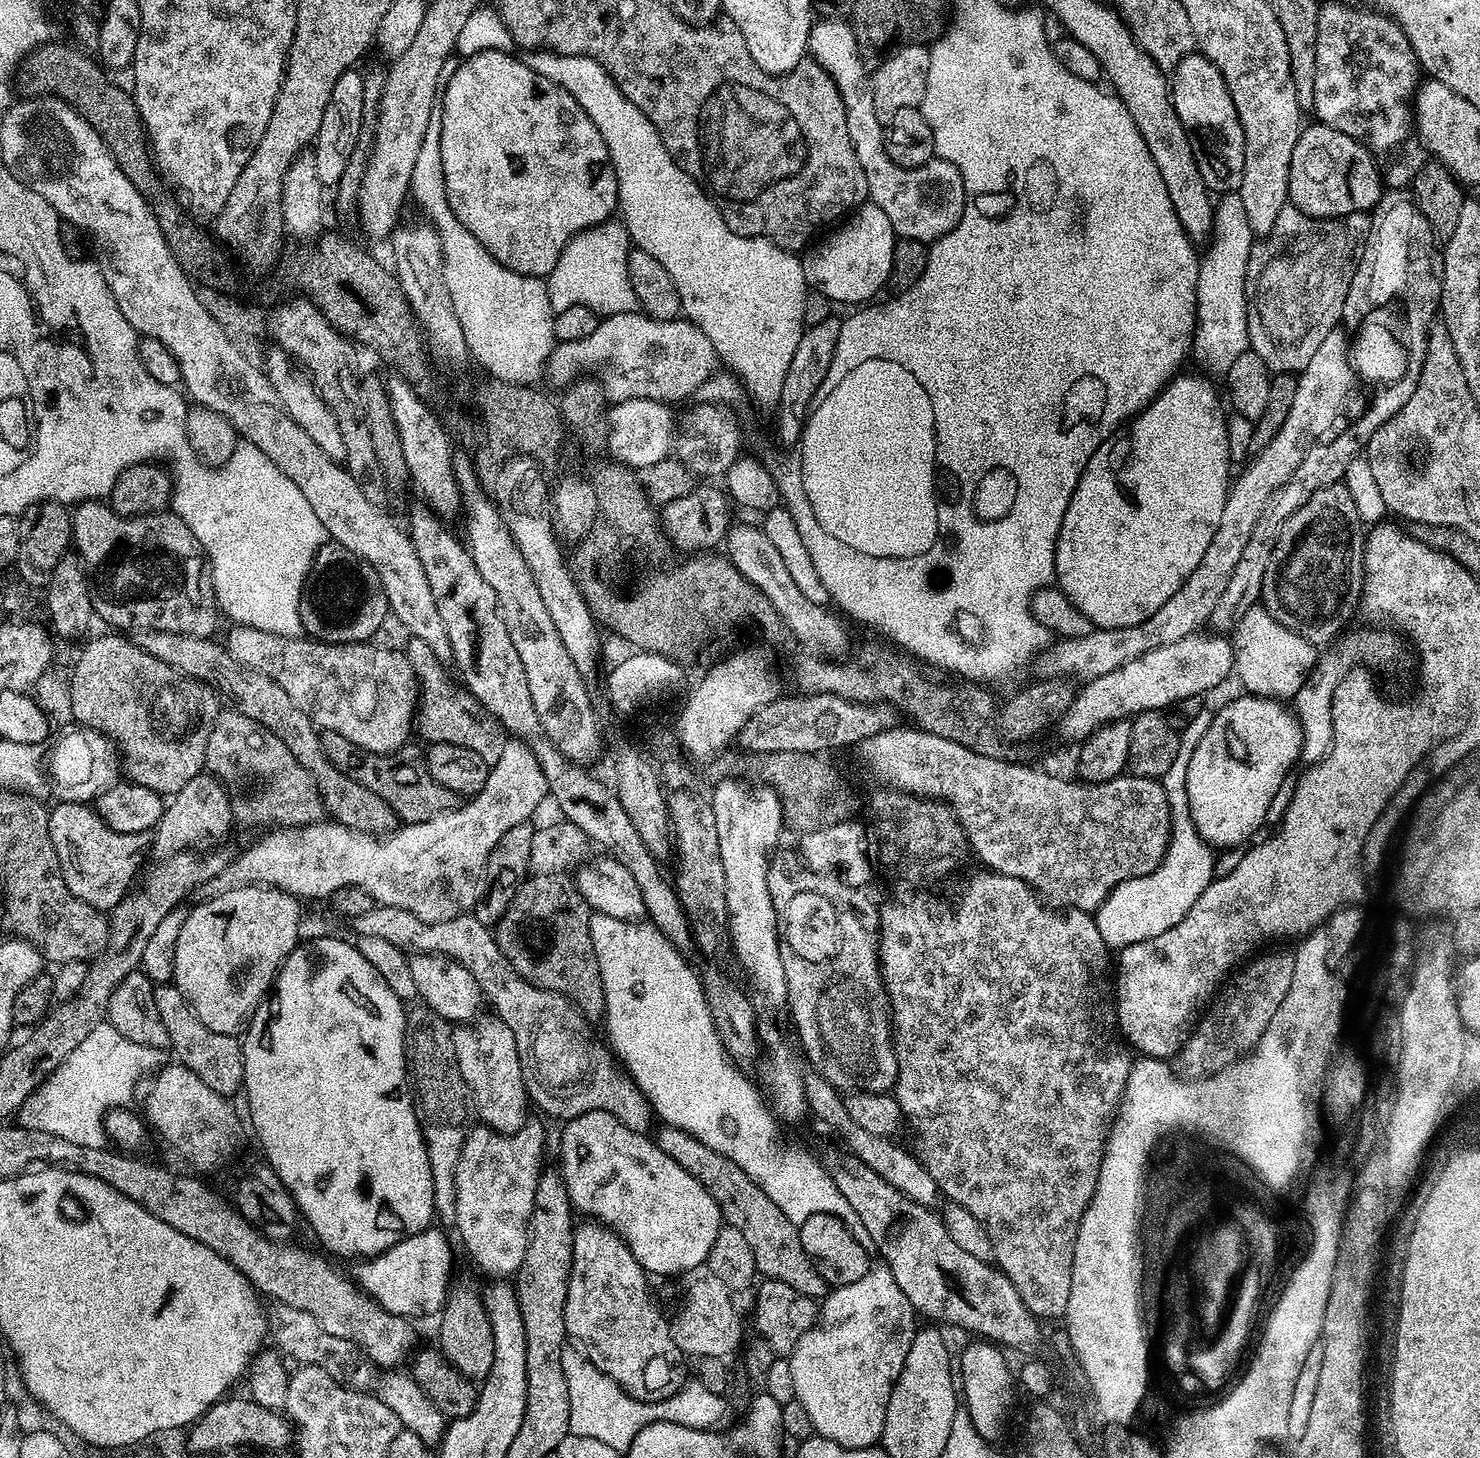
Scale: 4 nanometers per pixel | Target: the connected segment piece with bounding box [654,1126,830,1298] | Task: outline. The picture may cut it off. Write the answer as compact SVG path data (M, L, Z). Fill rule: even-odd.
M667 1126L661 1129L654 1136L656 1145L708 1191L718 1206L723 1223L745 1235L746 1242L750 1242L750 1250L754 1250L757 1273L769 1280L786 1282L786 1286L798 1290L798 1294L813 1298L827 1296L830 1286L806 1254L799 1227L790 1222L790 1218L786 1218L786 1214L782 1214L782 1210L770 1202L770 1198L766 1198L764 1191L739 1166L734 1166L730 1158L722 1158L722 1154L710 1150L710 1146L686 1134L686 1130Z

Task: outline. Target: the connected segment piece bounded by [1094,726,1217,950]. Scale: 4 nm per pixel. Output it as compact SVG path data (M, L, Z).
M1190 726L1179 729L1178 755L1162 778L1166 798L1172 807L1172 841L1168 844L1167 854L1150 874L1119 884L1094 913L1098 930L1109 949L1119 950L1132 942L1154 938L1162 934L1162 930L1170 930L1175 921L1186 918L1186 910L1198 902L1198 894L1202 894L1202 890L1210 886L1217 875L1217 853L1198 834L1192 815L1188 812L1186 770L1190 770L1190 758L1194 758L1194 750L1198 742L1202 742L1201 731L1193 730Z

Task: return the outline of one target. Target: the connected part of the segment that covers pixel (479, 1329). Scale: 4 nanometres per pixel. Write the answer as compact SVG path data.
M464 1284L461 1288L453 1287L448 1294L448 1300L444 1303L439 1313L440 1319L440 1345L438 1351L457 1372L468 1377L469 1381L480 1382L490 1374L490 1366L494 1366L494 1334L490 1326L488 1311L484 1308L484 1297L472 1284Z

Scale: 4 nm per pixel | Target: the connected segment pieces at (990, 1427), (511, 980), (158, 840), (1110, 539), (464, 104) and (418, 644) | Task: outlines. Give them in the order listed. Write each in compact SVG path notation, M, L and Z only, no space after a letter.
M983 1338L971 1342L973 1344L966 1345L964 1353L958 1356L958 1384L962 1389L962 1404L970 1414L970 1422L974 1422L974 1430L978 1430L984 1440L996 1442L1004 1432L1004 1423L1012 1412L1012 1399L1018 1393L1014 1383L1014 1368L1004 1361L1005 1353L997 1345Z
M381 904L373 906L366 914L351 921L350 927L356 936L386 938L386 942L394 942L394 946L412 954L447 956L450 960L456 960L466 970L470 970L470 974L474 974L474 982L478 982L483 999L487 1003L489 1000L496 1011L493 1013L499 1020L506 1022L506 1026L510 1026L510 1034L514 1034L514 1046L518 1050L518 1062L522 1066L522 1078L528 1091L528 1099L535 1107L537 1104L546 1115L553 1116L554 1119L560 1120L559 1122L567 1122L582 1114L609 1112L614 1114L614 1118L618 1118L618 1122L622 1122L622 1126L630 1130L642 1133L649 1131L648 1127L651 1126L652 1120L654 1121L652 1105L648 1103L636 1081L614 1059L611 1047L601 1037L601 1041L596 1037L596 1032L592 1029L595 1027L584 1017L584 1013L562 994L542 990L523 980L502 954L493 929L478 922L475 914L465 914L441 924L427 924L406 910Z
M201 774L190 778L176 796L165 803L164 813L154 829L152 852L157 857L173 856L176 852L196 850L207 840L220 840L234 825L232 804L224 785L211 774Z
M1177 375L1169 380L1165 388L1137 416L1127 421L1126 426L1121 427L1115 436L1102 442L1098 450L1094 450L1090 462L1086 462L1082 470L1082 478L1078 478L1078 486L1074 486L1070 506L1066 508L1066 518L1062 518L1056 543L1054 580L1069 602L1077 607L1096 628L1138 626L1146 622L1146 618L1150 618L1150 614L1155 614L1170 598L1174 598L1174 594L1178 594L1178 586L1182 586L1182 582L1186 582L1186 578L1194 574L1198 562L1202 562L1202 554L1206 554L1206 549L1210 546L1210 538L1214 538L1218 530L1222 510L1226 510L1226 498L1230 487L1228 459L1232 456L1232 444L1228 441L1228 424L1220 420L1224 416L1225 405L1222 403L1221 393L1220 396L1216 393L1216 388L1210 381L1203 380L1200 376L1184 375Z
M486 50L476 52L472 56L463 57L457 63L447 84L442 88L442 99L444 109L442 110L442 134L440 135L440 145L442 146L442 174L446 178L446 190L448 191L448 201L450 210L454 210L454 218L486 246L486 250L502 266L514 270L523 276L539 276L546 278L554 270L555 263L562 254L562 250L583 228L590 228L593 224L600 224L609 219L618 208L618 182L616 181L616 171L612 165L612 159L608 153L606 142L602 142L602 134L598 134L598 126L586 118L586 110L562 90L550 78L530 70L530 66L523 60L515 60L515 55L498 50Z
M414 636L407 642L409 644L408 648L406 647L406 655L413 670L416 671L418 681L418 719L414 724L418 736L420 732L421 738L428 744L453 744L454 746L464 746L466 750L474 750L474 754L478 754L478 758L482 758L482 762L486 762L489 766L498 762L498 758L502 758L502 750L506 743L504 727L463 687L455 688L452 685L451 678L444 673L445 665L430 650L430 646L426 646L426 642L422 642L422 638Z

